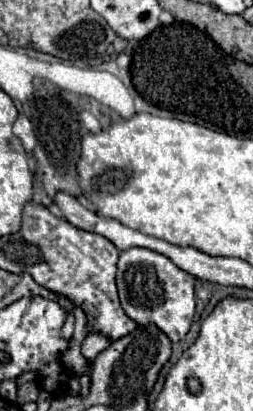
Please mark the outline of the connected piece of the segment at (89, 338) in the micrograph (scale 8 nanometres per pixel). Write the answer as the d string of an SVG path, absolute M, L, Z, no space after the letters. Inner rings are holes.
M89 332L81 344L81 352L85 358L93 360L99 352L103 352L107 346L111 344L111 338L107 338L105 334L101 332Z

